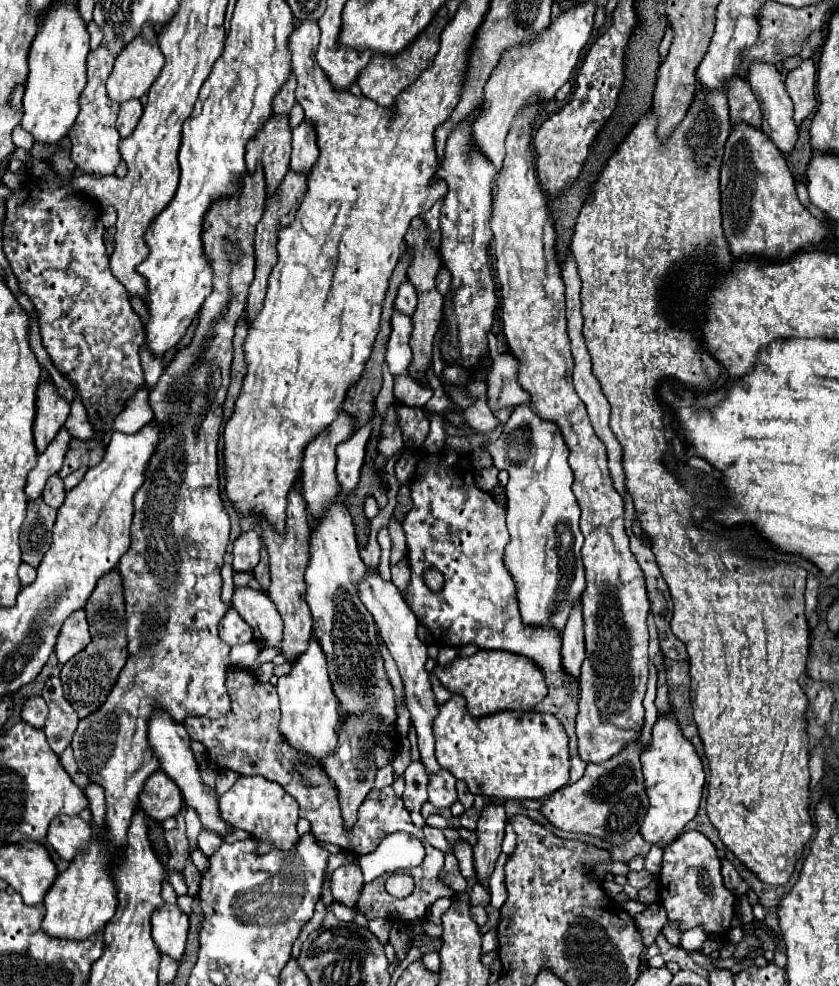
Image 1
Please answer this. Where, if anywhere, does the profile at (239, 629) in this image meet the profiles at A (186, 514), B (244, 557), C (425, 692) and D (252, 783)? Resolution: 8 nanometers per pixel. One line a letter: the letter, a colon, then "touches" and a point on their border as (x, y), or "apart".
A: touches (218, 626)
B: apart
C: apart
D: apart

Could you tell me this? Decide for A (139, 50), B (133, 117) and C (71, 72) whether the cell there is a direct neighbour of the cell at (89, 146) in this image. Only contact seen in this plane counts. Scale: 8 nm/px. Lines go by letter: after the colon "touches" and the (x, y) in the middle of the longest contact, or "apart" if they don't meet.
A: touches (106, 82)
B: touches (116, 124)
C: touches (80, 92)

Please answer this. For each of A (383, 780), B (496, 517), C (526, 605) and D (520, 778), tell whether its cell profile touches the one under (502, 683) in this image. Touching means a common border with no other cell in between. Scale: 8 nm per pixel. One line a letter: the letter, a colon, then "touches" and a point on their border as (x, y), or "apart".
A: apart
B: touches (517, 653)
C: apart
D: touches (487, 713)

